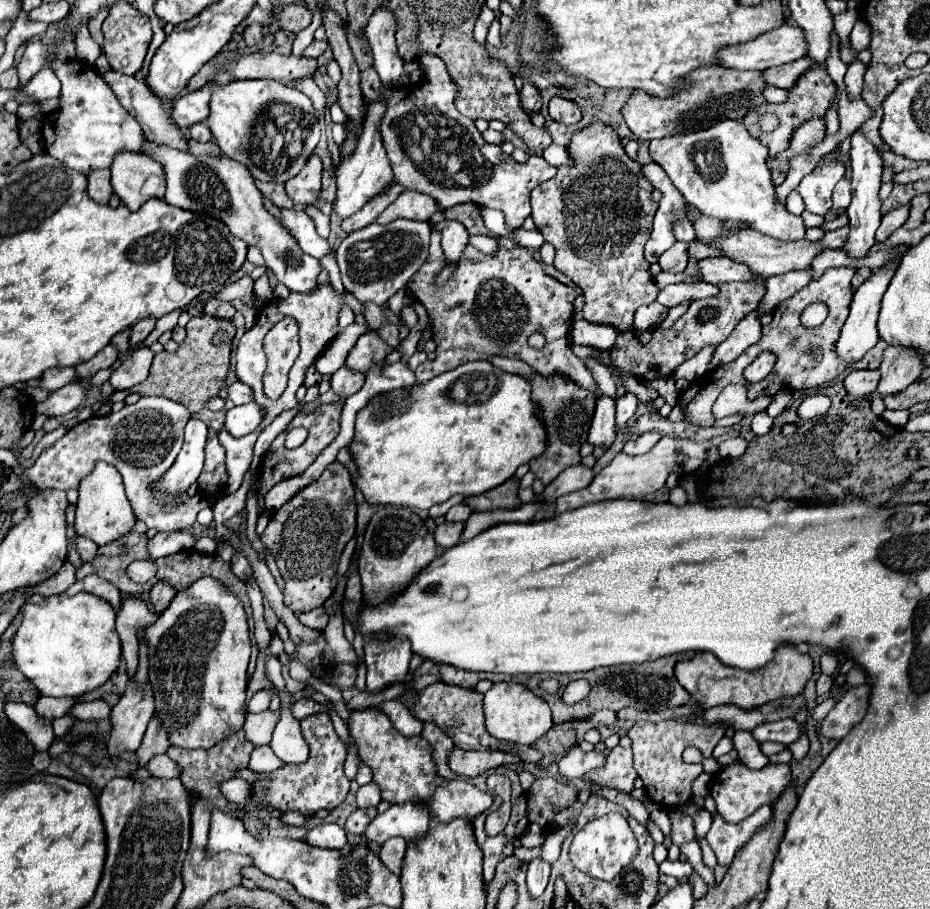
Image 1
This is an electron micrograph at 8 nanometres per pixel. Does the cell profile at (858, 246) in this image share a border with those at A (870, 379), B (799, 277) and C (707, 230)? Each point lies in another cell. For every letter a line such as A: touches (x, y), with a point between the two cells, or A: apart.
A: apart
B: apart
C: touches (845, 237)

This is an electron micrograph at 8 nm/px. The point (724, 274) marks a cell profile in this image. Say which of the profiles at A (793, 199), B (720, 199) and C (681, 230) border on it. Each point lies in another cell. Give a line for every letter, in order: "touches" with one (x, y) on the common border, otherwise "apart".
A: apart
B: apart
C: apart

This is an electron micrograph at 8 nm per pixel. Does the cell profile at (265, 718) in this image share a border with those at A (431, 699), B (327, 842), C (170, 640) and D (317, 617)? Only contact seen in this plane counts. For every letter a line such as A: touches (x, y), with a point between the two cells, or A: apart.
A: apart
B: apart
C: touches (244, 721)
D: apart

